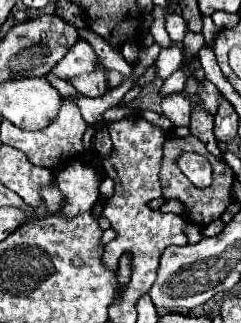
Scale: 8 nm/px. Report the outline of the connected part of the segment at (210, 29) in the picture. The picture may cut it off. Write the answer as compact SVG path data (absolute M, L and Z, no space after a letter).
M203 16L202 35L204 36L206 45L212 45L218 33L218 28L212 21L210 16Z

